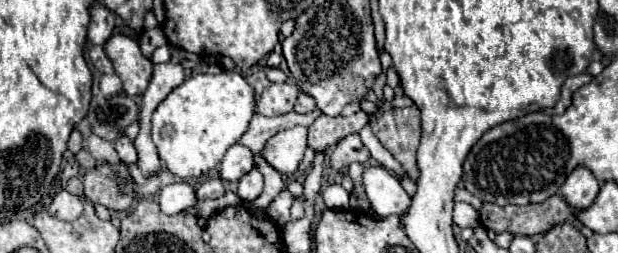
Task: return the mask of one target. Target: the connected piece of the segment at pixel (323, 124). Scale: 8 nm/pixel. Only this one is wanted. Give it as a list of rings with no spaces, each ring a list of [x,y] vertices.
[[[357,112],[353,116],[327,116],[321,114],[311,126],[309,126],[309,146],[317,150],[325,150],[331,144],[337,144],[341,138],[359,132],[369,122],[369,116],[365,112]]]

